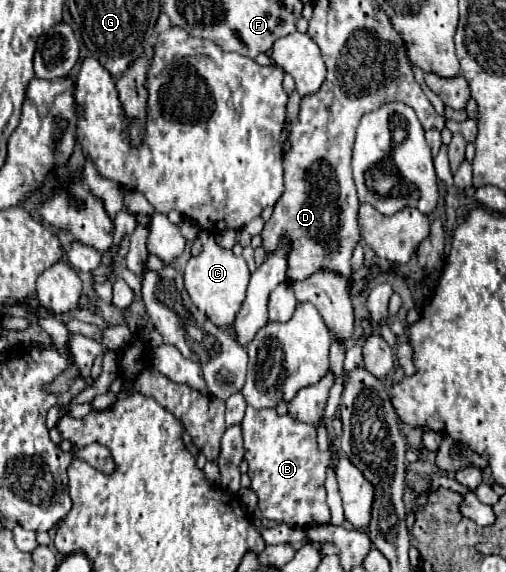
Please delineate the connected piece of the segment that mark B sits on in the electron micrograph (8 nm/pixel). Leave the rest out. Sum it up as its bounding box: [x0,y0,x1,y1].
[240,407,336,527]

